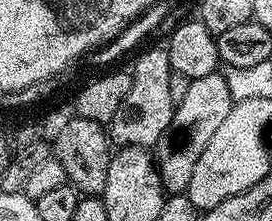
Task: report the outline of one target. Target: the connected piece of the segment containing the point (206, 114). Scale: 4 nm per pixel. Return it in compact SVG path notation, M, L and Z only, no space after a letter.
M224 72L203 75L203 79L189 82L187 95L183 95L183 99L176 102L168 134L161 137L155 146L157 170L161 175L161 186L164 187L166 194L181 195L188 190L191 174L195 172L195 167L199 163L199 155L203 155L207 143L211 143L211 135L215 135L223 119L227 119L234 104L231 91L227 91Z

